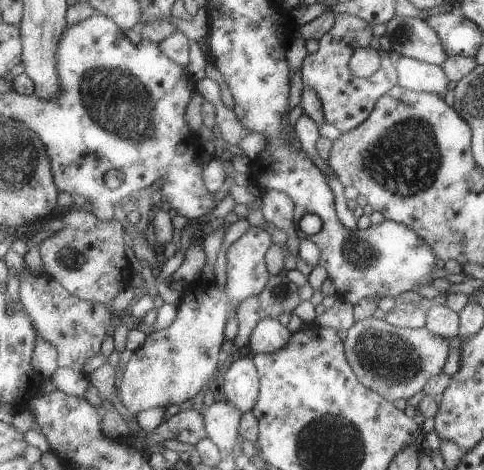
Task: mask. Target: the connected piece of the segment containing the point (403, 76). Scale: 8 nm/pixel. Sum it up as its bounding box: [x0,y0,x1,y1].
[395,56,451,97]

